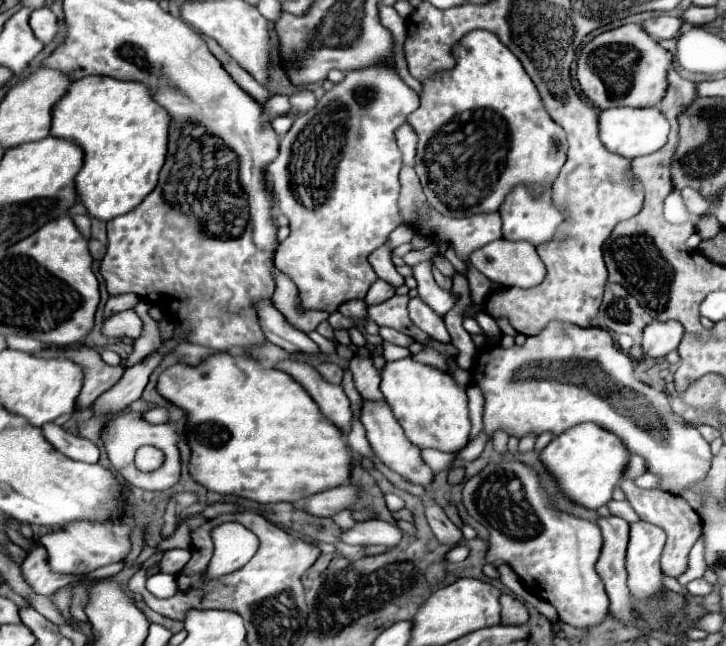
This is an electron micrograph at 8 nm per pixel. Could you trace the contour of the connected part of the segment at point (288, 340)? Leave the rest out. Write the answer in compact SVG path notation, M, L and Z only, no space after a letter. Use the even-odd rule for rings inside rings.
M270 300L260 302L258 316L268 342L284 348L288 354L296 354L296 352L318 354L318 346L304 332L290 328L290 324L286 324L286 320L282 320L282 316L278 316L274 308L270 308Z

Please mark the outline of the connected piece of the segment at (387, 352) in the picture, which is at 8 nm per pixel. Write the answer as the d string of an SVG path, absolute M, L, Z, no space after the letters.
M389 342L383 343L383 356L386 361L394 361L410 355L408 348L396 346Z

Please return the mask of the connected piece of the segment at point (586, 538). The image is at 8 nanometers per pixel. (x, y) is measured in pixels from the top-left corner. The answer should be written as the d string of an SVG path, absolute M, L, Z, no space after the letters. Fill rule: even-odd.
M522 462L488 464L464 484L464 506L490 532L488 562L504 560L536 598L550 602L558 618L576 628L596 626L608 612L608 596L594 568L602 548L600 528L588 520L552 510L536 472Z

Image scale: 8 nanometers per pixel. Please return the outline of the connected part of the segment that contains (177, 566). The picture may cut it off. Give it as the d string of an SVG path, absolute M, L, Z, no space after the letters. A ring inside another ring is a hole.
M166 550L162 552L162 560L158 566L160 566L160 572L178 574L188 560L190 560L190 550Z

